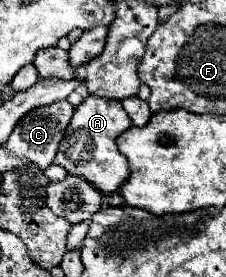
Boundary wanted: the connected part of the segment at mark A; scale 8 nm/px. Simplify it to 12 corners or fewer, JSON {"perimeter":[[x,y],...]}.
{"perimeter":[[117,99],[75,107],[55,163],[103,195],[129,175]]}

